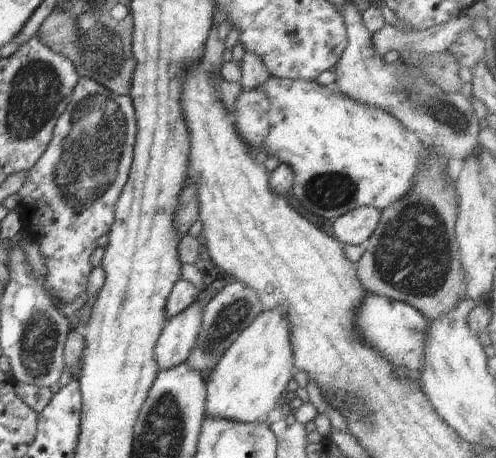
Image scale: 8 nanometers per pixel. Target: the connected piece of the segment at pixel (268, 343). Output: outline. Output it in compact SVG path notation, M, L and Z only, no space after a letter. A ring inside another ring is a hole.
M282 307L261 311L212 369L211 380L206 383L206 415L242 423L268 423L268 415L295 373L288 315Z

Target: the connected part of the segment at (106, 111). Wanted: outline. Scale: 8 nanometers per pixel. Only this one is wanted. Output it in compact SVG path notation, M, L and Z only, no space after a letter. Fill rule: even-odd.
M79 77L74 87L71 103L56 121L53 135L42 156L26 176L19 189L19 215L21 228L28 238L40 246L48 274L45 290L63 303L73 303L87 289L89 274L93 269L90 255L97 248L97 240L111 232L115 219L115 204L128 180L136 142L136 118L128 95L119 95L101 85L97 80Z

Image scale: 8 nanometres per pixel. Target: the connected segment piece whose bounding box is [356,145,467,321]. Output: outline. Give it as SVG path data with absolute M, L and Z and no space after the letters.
M434 145L427 148L412 188L381 211L377 227L364 242L366 251L356 263L357 280L366 291L408 303L429 321L446 316L467 296L455 233L458 193L447 173L450 159Z

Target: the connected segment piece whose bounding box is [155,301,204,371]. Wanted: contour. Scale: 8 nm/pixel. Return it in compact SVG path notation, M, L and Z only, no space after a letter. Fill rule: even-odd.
M196 301L164 326L155 347L159 371L188 360L202 327L203 308L204 305Z

